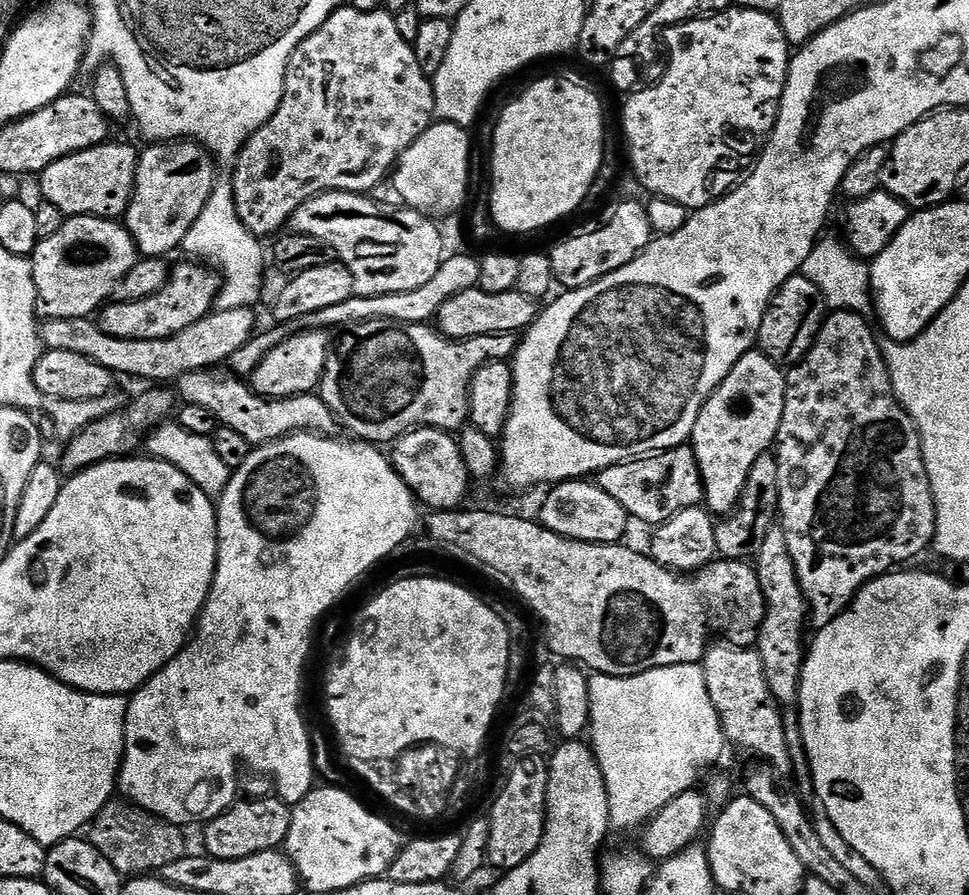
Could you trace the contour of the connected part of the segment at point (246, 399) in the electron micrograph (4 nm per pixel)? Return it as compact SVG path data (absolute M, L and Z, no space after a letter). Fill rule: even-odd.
M216 370L191 372L175 381L175 391L183 403L210 410L219 427L235 430L254 446L273 444L276 440L283 440L285 436L295 436L297 432L332 434L338 428L336 417L318 394L267 400L252 389L251 383L240 378L229 378L227 375L219 376L220 374Z

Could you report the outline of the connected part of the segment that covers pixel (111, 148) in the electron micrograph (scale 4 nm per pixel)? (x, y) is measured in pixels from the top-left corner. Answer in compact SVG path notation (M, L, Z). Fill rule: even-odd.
M115 142L99 144L90 150L70 154L39 173L39 195L58 206L65 217L100 216L103 220L123 217L132 197L137 159L137 149Z

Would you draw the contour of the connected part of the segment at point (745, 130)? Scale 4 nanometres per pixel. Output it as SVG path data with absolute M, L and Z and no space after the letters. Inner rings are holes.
M733 6L727 12L716 12L713 16L706 16L702 20L676 24L663 33L663 39L672 51L664 77L653 88L642 89L641 87L625 99L629 99L624 104L624 136L628 139L628 156L632 159L632 168L636 171L641 186L646 191L652 192L648 194L661 200L678 202L678 206L686 206L690 210L705 208L728 195L740 183L750 161L763 149L768 137L771 136L772 128L776 125L776 115L780 112L780 99L784 96L784 87L788 81L790 45L784 36L779 19L773 13L739 6Z

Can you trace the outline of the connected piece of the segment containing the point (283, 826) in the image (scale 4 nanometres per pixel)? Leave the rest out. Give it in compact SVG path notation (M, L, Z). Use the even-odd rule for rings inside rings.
M269 794L255 802L237 802L221 816L215 816L203 825L203 851L213 860L233 860L250 858L250 854L262 854L271 848L279 849L290 834L291 817L292 808L276 794Z

